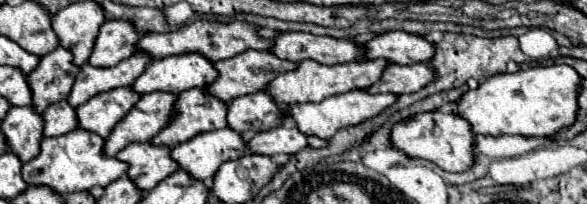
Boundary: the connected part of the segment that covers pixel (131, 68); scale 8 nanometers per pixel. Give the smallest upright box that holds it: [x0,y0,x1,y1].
[69,51,153,107]

